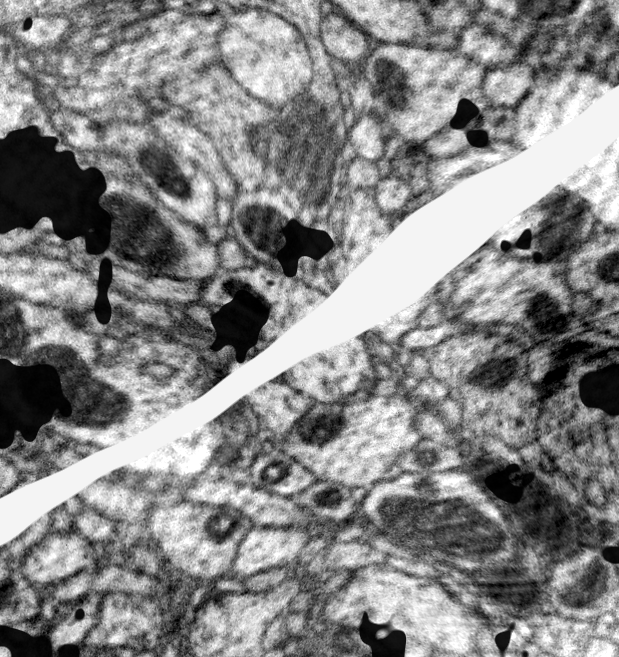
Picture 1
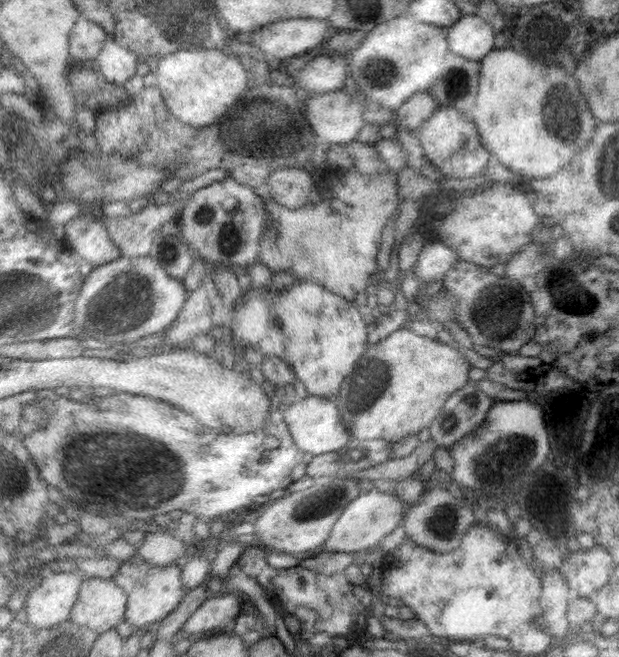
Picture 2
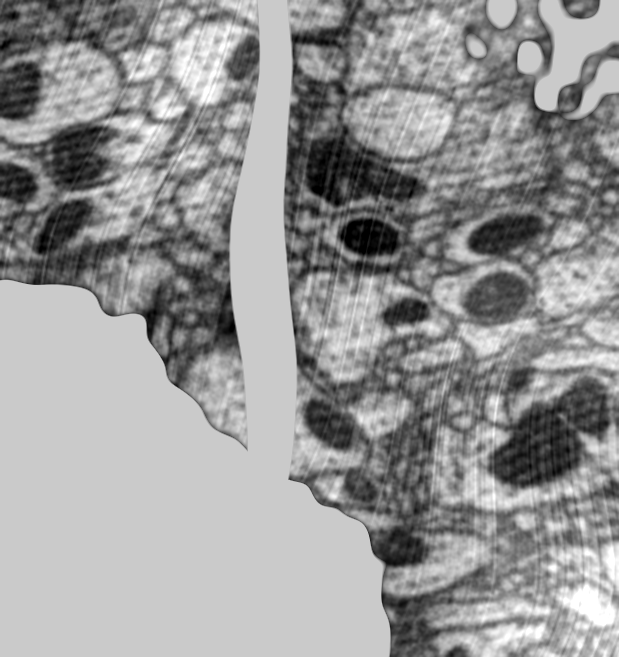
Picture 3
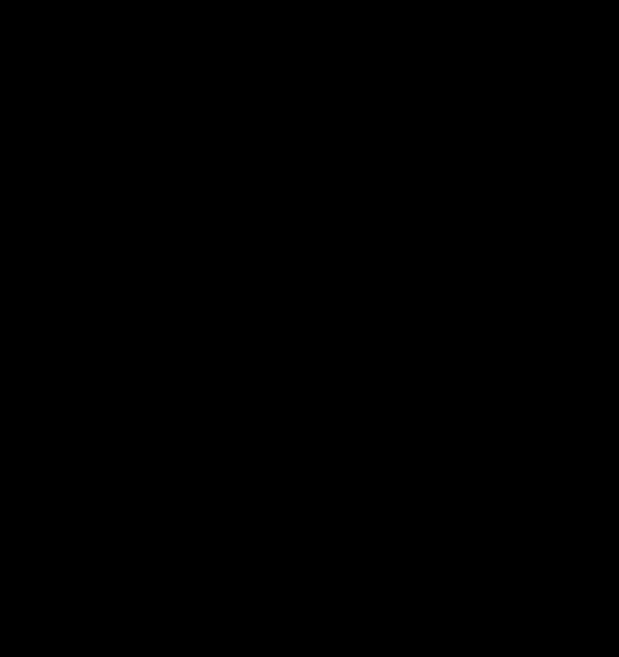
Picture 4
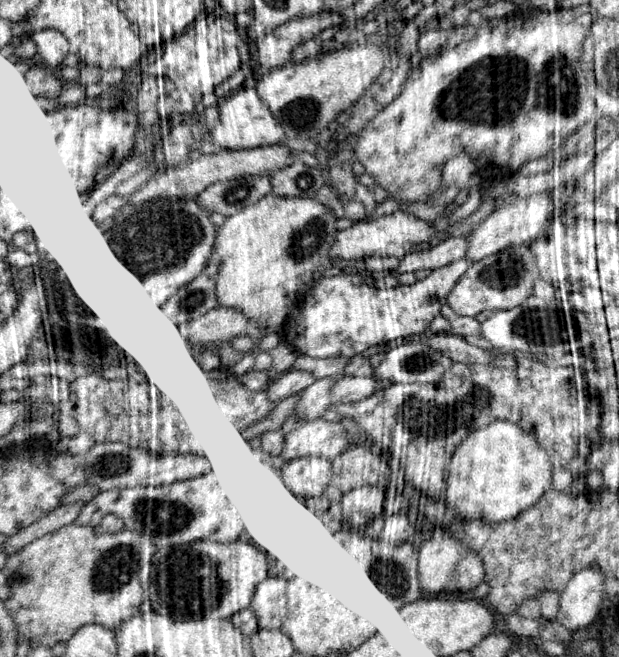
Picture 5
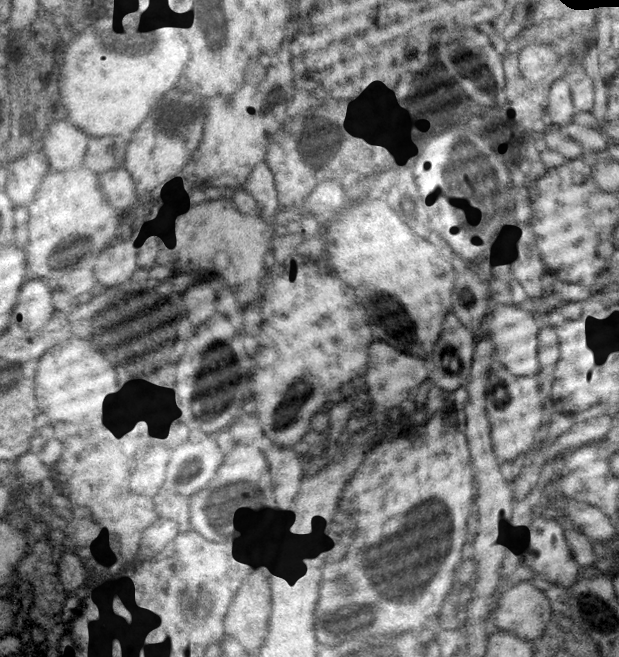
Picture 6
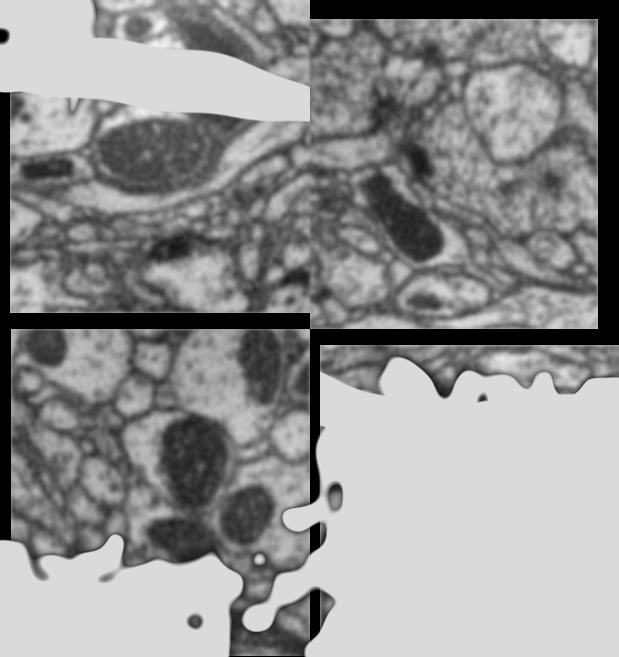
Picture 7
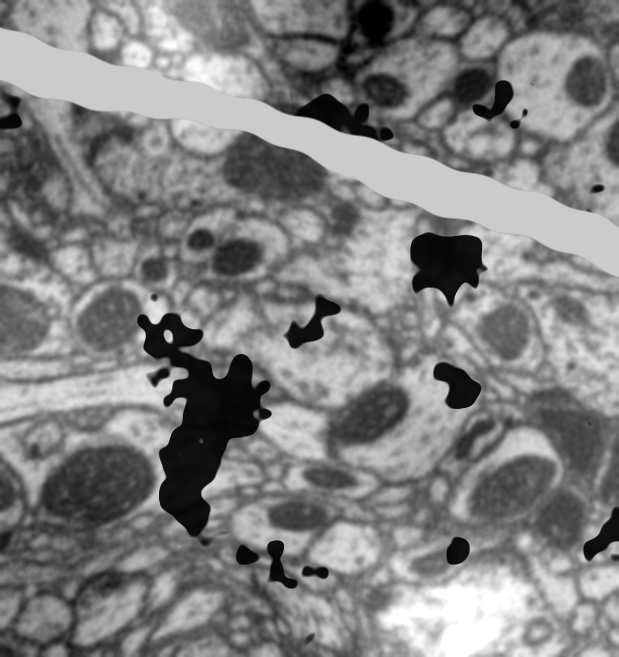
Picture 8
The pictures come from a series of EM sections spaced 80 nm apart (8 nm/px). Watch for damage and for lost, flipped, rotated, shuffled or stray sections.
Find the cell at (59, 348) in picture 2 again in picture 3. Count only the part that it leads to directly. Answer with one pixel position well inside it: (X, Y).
(603, 329)

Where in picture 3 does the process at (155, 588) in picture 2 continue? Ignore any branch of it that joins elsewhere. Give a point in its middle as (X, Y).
(600, 609)

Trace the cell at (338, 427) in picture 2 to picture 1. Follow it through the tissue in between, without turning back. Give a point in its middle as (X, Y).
(281, 404)

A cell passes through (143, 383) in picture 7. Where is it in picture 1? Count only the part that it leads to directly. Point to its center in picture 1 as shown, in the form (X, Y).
(455, 137)

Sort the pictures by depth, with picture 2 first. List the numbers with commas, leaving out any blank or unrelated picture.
2, 8, 6, 1, 3, 5, 7

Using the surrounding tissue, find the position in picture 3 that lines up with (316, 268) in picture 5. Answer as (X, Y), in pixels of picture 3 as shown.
(336, 397)

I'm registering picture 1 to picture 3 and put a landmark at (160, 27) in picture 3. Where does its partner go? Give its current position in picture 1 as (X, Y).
(498, 53)

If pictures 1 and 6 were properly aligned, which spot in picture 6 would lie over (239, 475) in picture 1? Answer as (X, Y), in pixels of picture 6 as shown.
(459, 404)

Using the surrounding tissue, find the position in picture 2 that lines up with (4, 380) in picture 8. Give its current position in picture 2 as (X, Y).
(0, 359)

